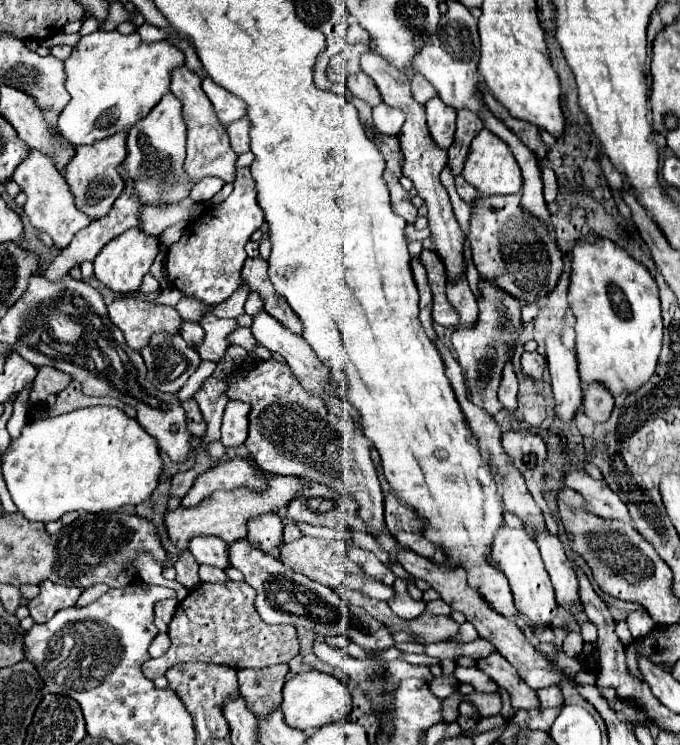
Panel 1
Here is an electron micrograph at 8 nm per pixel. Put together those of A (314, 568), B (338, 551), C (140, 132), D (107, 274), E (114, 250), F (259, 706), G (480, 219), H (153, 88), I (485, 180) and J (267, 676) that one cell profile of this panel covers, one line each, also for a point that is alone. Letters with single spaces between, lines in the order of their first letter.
A B
C
D E
F J
G
H
I

